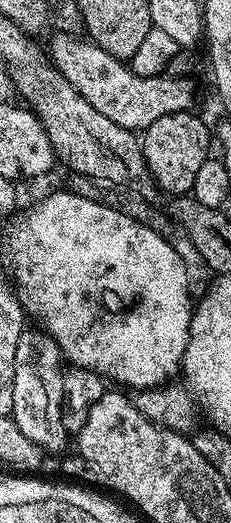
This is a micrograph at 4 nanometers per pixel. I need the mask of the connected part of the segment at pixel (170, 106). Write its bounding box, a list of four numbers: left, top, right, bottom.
[47,32,195,131]

